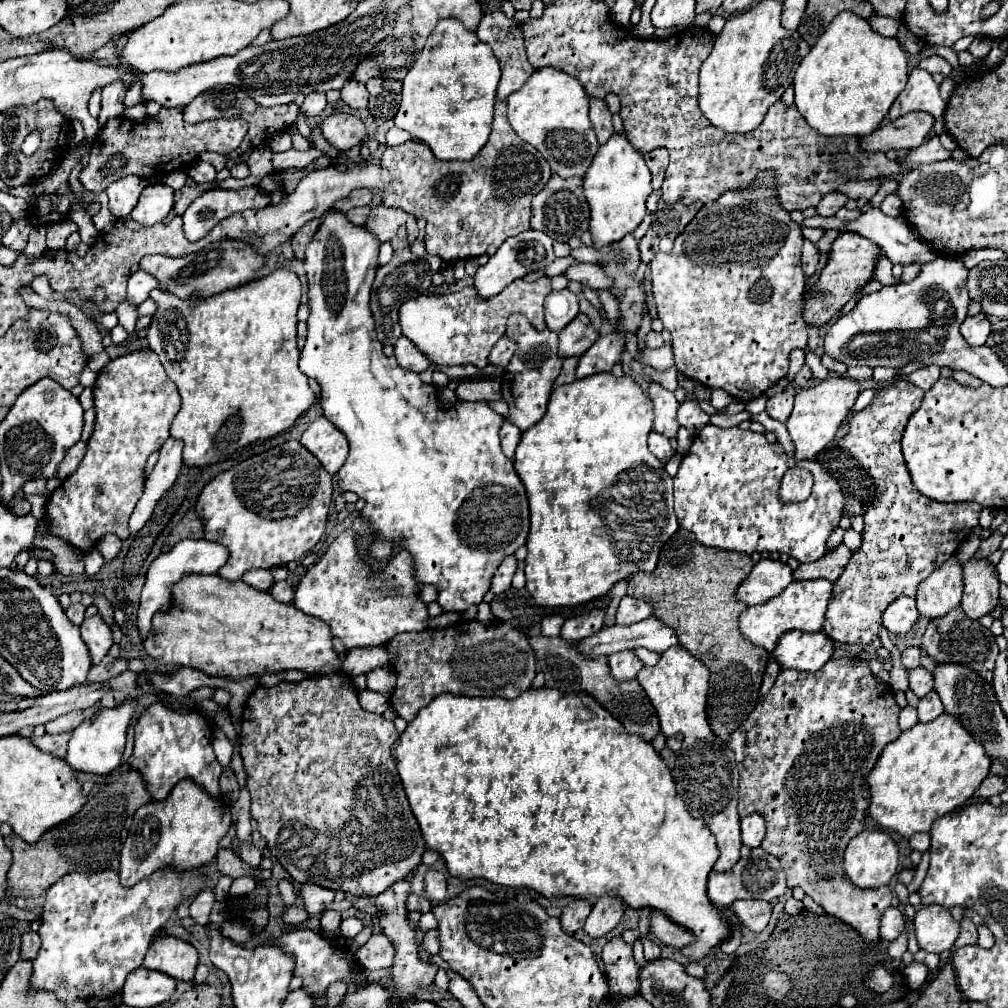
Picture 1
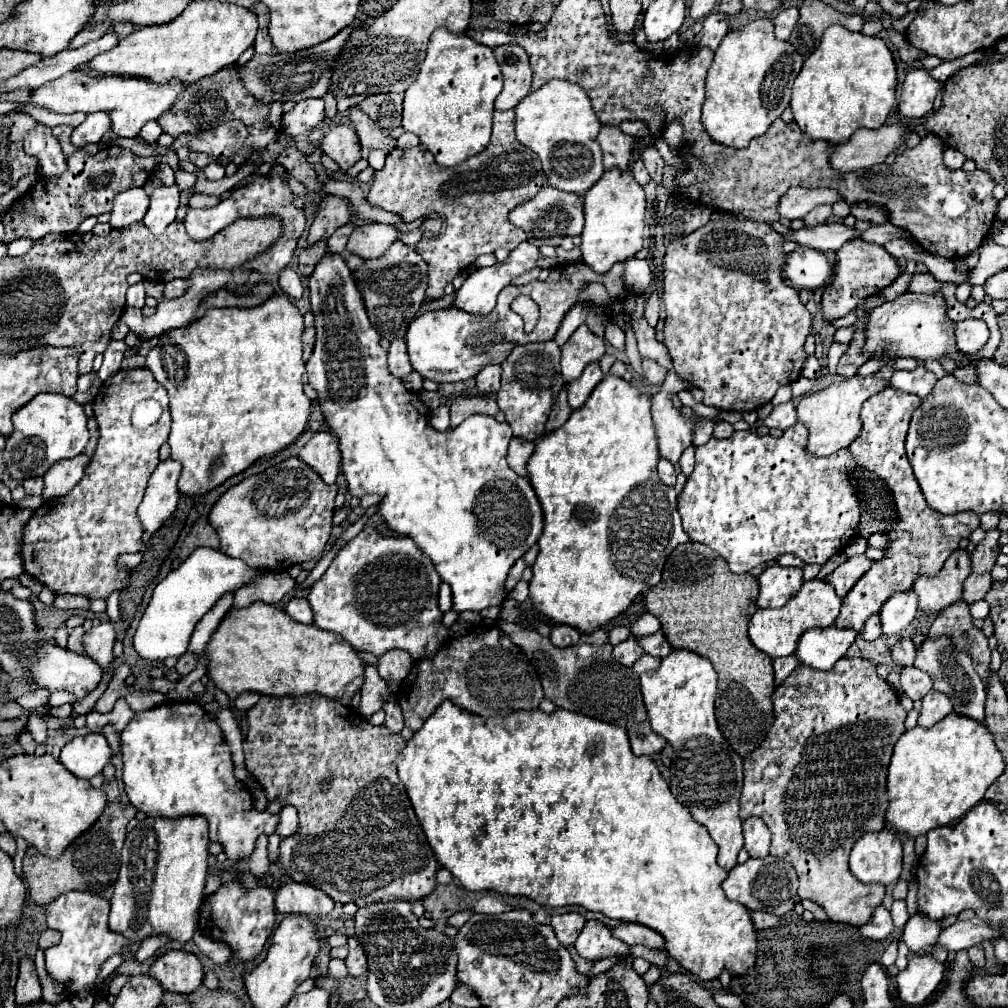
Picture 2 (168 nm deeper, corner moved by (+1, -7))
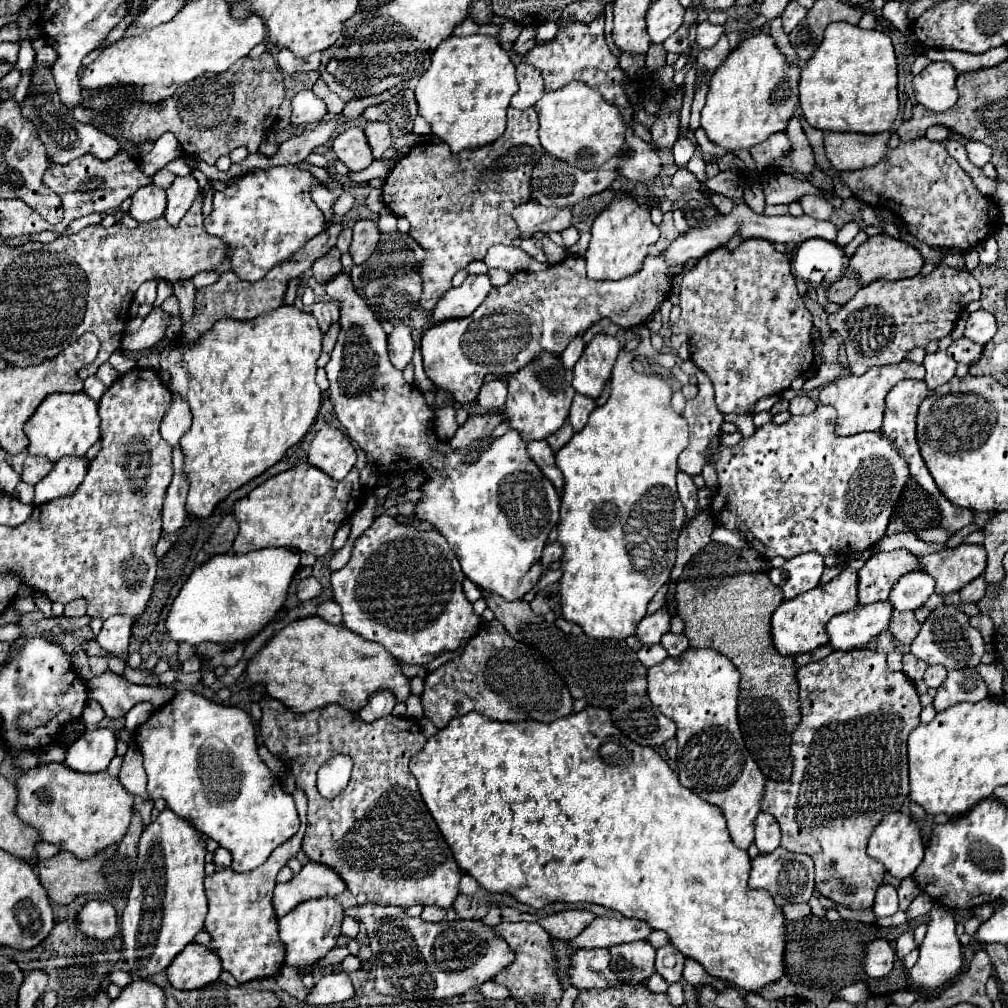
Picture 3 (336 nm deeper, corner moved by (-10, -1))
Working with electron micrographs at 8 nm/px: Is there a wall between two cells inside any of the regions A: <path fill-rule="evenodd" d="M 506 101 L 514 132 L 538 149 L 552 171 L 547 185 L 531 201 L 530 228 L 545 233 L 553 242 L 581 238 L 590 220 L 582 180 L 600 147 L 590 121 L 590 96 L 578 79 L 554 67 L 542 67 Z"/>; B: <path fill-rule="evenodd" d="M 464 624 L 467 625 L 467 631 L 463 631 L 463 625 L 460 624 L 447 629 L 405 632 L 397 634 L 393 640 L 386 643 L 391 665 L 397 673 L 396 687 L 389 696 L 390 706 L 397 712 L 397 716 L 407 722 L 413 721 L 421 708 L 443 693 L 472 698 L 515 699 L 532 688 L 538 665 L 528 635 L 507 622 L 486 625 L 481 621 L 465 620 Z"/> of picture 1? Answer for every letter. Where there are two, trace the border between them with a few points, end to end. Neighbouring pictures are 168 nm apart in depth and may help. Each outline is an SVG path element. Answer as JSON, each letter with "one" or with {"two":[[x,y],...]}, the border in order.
{"A":{"two":[[552,173],[555,172],[565,178],[578,177],[581,180]]},"B":"one"}

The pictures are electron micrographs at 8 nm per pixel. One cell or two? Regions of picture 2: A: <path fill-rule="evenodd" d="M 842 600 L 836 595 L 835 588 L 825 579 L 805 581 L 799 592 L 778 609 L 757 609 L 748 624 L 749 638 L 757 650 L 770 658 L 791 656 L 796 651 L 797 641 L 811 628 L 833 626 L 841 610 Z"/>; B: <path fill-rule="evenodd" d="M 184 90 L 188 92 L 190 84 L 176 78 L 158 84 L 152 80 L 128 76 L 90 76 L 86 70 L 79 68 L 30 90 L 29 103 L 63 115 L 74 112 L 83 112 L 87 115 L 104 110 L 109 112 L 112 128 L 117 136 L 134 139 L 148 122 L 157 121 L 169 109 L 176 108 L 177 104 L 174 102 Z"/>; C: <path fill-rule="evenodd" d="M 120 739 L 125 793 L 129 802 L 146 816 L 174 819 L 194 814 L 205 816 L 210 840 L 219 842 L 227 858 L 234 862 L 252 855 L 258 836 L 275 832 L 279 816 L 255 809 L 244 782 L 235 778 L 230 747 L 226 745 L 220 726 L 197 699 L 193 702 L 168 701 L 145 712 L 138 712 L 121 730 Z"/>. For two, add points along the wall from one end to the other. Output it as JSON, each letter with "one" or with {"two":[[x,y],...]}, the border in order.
{"A":"one","B":"one","C":"one"}

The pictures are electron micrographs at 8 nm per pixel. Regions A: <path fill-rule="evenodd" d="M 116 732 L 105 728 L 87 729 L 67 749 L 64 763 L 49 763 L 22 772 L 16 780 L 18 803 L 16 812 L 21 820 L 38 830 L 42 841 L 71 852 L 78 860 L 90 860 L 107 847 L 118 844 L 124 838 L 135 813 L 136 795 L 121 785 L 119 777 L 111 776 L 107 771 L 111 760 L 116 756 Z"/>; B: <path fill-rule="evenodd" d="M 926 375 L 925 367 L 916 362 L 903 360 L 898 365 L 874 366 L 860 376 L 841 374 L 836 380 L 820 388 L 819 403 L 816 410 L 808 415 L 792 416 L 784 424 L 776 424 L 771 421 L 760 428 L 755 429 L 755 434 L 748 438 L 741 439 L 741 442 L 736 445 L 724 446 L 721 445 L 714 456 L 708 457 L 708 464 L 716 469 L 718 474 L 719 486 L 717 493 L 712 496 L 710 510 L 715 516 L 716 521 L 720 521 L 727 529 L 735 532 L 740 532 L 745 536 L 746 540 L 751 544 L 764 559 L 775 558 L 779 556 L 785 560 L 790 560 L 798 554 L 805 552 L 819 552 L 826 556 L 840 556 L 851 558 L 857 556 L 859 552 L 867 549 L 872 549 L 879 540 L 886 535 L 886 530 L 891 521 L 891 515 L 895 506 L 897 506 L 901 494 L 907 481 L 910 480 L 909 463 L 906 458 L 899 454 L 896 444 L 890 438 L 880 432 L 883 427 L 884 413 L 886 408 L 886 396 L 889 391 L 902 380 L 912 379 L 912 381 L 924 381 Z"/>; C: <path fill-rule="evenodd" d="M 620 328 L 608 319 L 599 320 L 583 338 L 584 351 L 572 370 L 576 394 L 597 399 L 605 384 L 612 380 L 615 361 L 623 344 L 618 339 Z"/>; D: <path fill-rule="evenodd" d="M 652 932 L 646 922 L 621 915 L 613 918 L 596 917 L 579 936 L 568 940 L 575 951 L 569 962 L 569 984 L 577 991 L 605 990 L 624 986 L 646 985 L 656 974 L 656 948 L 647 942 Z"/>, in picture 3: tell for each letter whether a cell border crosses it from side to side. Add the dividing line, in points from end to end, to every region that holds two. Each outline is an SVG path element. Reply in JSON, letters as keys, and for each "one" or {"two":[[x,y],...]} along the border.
{"A":{"two":[[63,763],[75,772],[94,773],[105,771]]},"B":{"two":[[819,403],[829,404],[835,410],[834,429],[839,435],[879,431]]},"C":{"two":[[617,337],[598,333],[585,347]]},"D":{"two":[[646,939],[610,945],[606,948],[581,948],[575,951]]}}

